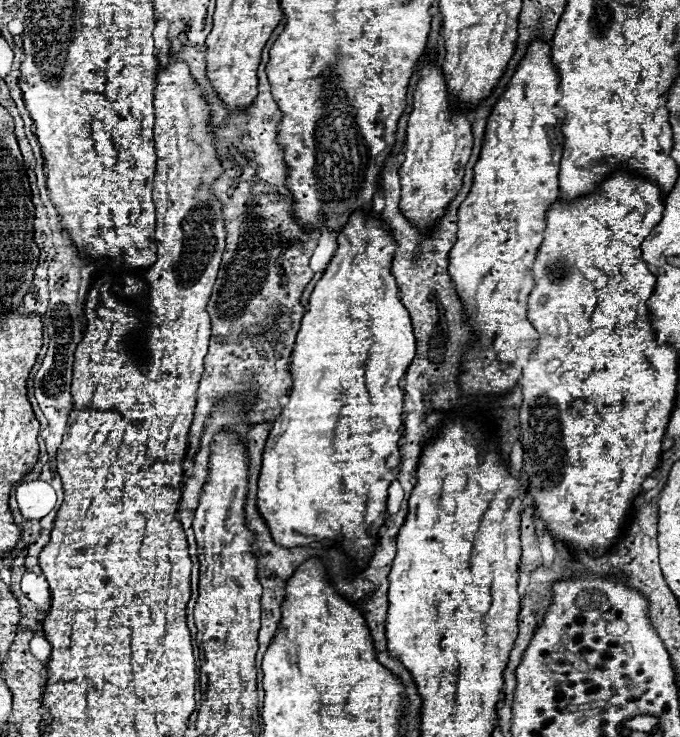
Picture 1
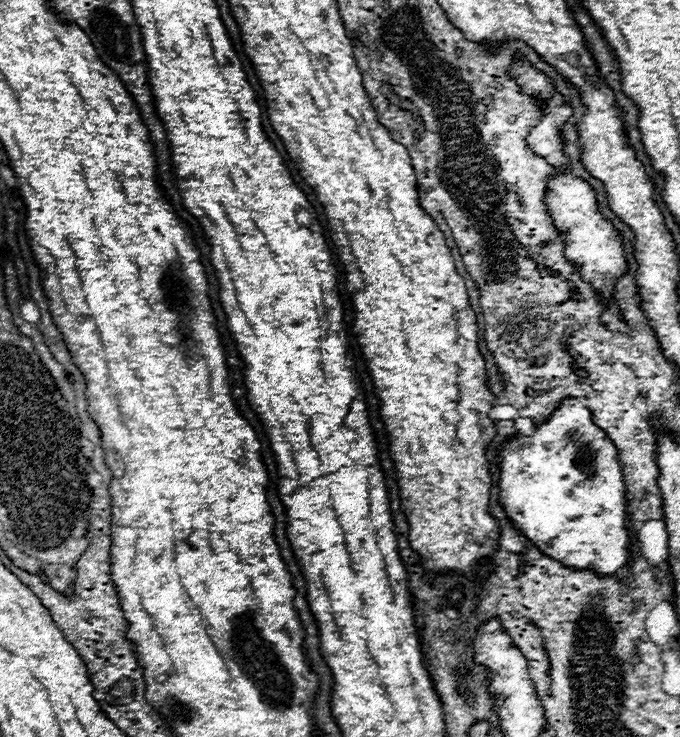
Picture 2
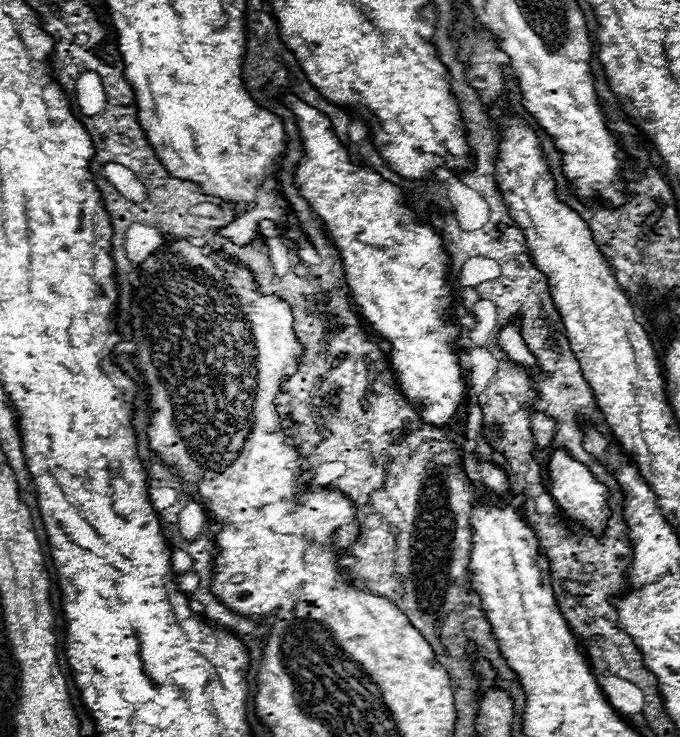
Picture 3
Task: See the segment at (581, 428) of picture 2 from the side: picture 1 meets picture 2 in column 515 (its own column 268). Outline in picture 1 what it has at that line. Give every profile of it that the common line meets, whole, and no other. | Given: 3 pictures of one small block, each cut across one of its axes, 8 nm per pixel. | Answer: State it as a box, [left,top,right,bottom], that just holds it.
[258,210,416,568]

